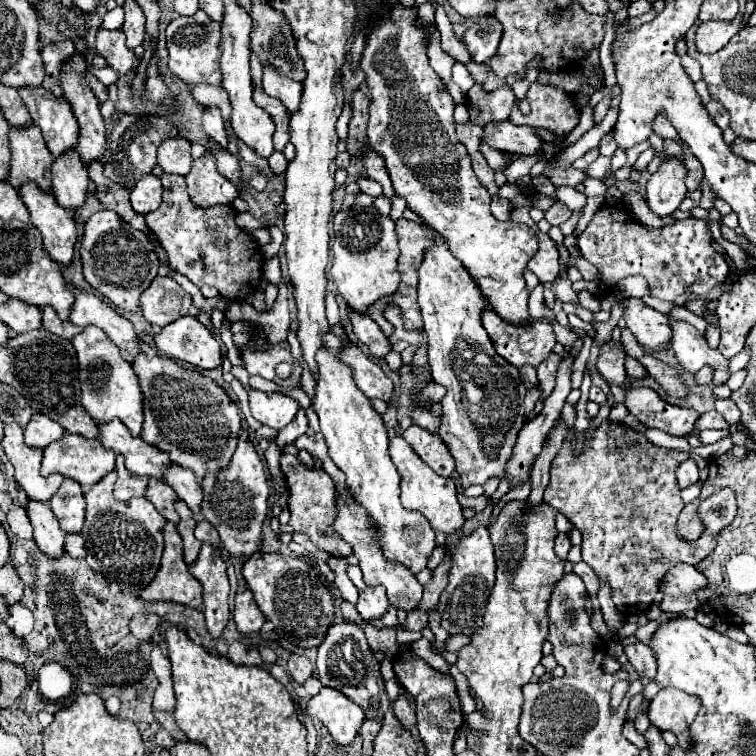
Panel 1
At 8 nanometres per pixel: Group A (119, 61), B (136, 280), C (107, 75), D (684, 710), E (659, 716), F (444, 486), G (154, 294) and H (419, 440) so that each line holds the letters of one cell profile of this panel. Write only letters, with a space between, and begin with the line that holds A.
A
B
C
D E
F
G
H

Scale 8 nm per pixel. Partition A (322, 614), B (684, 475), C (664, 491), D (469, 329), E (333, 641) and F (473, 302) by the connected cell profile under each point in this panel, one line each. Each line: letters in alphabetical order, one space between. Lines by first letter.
A
B
C
D F
E

